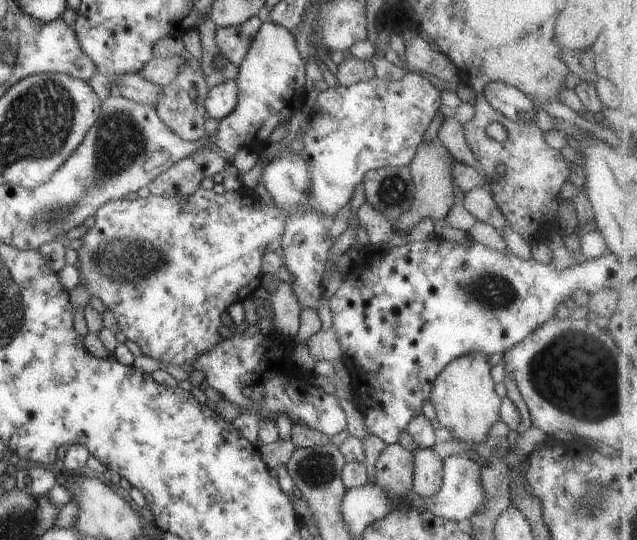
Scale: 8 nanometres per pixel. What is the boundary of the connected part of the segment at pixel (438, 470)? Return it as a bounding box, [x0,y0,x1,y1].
[412,448,444,498]

